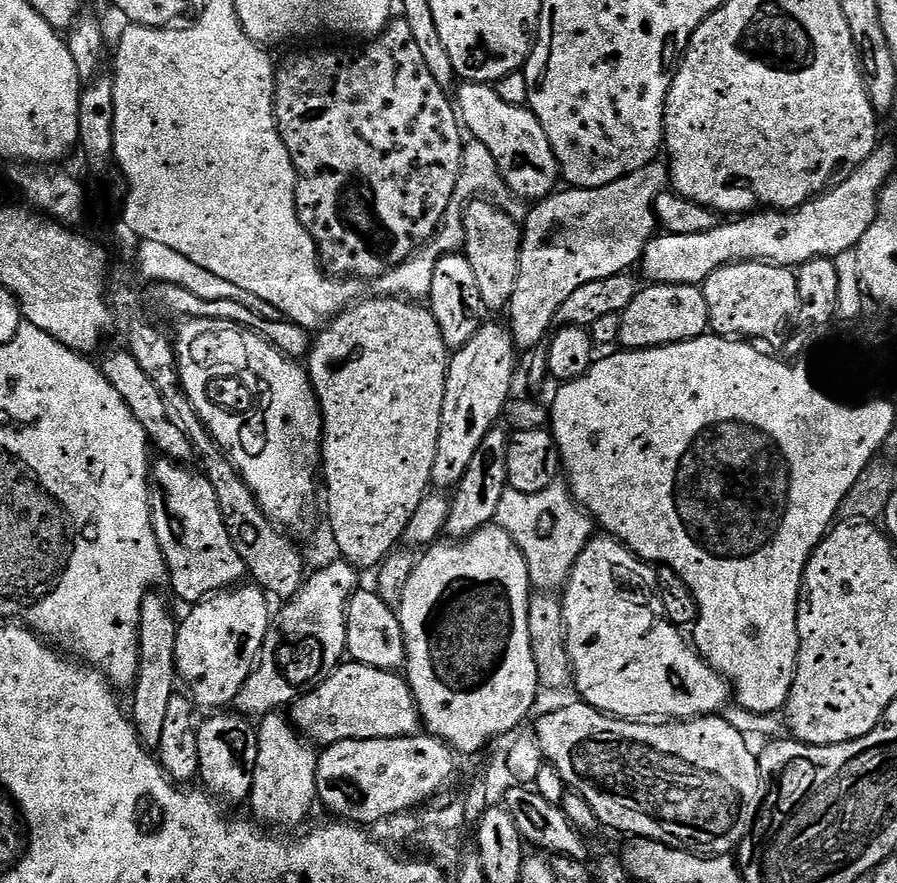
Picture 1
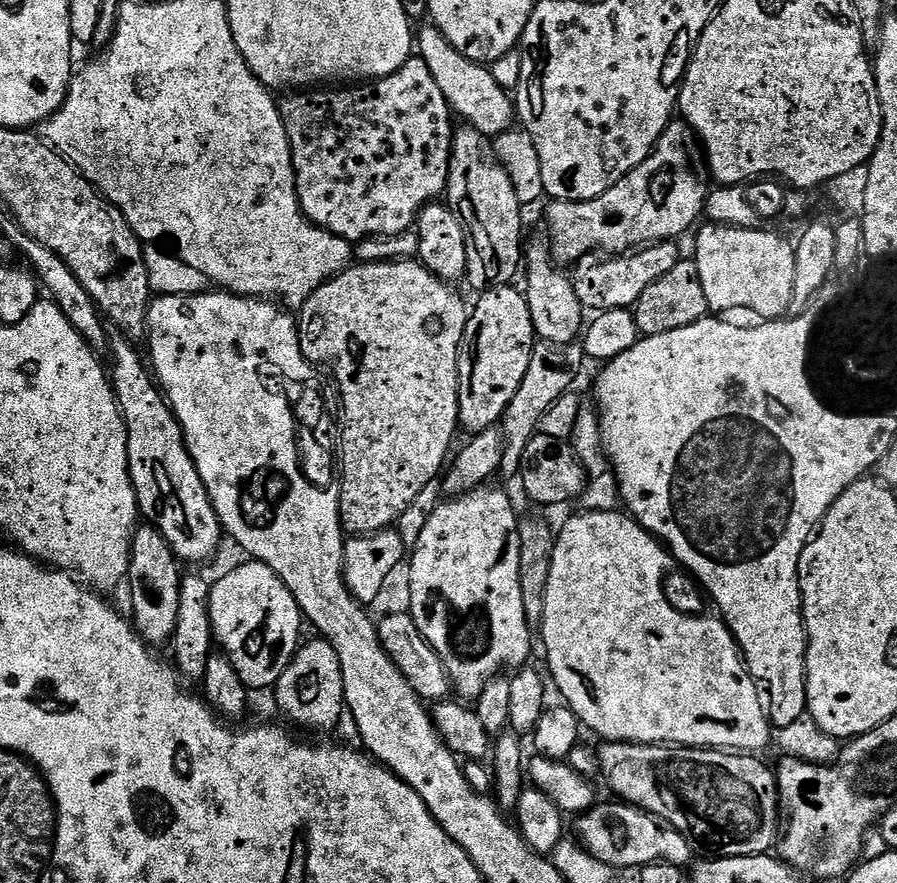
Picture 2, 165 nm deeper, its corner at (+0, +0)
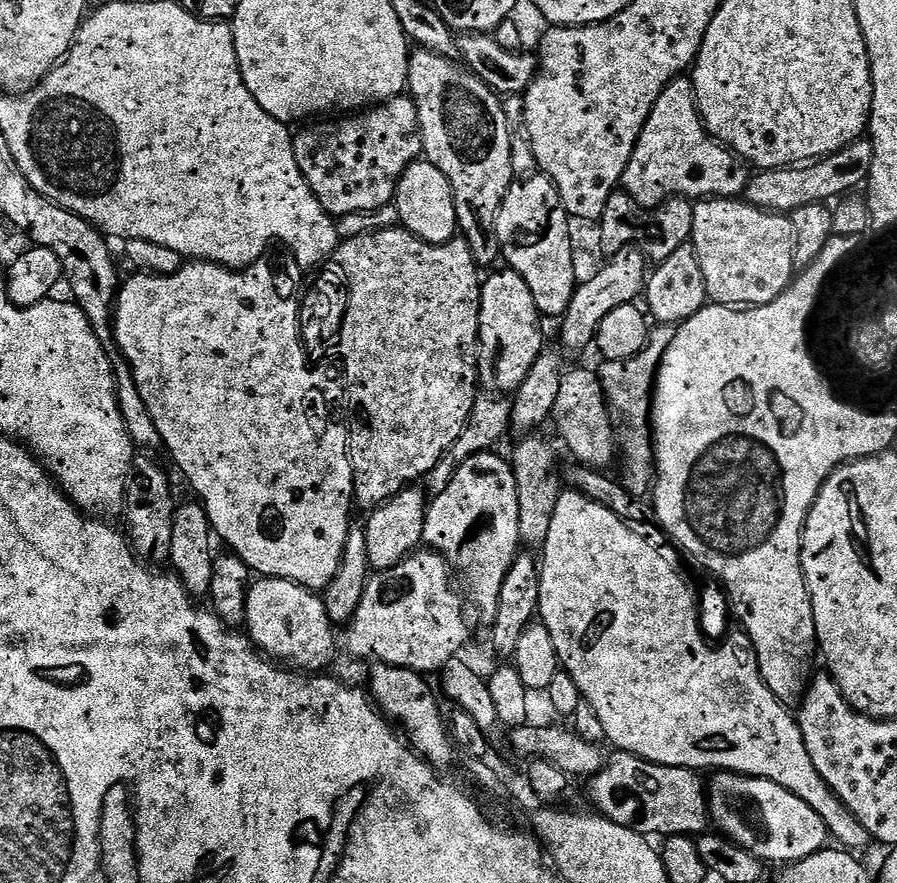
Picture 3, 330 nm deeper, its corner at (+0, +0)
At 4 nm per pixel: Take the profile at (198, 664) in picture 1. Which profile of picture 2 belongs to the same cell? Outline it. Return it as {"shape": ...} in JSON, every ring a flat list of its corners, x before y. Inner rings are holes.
{"shape":[[249,559,248,564,240,564,232,568,220,581,212,584,210,594,210,622,212,623,212,634,215,643,223,651,227,652,229,658,234,662,242,682,249,690,256,688,271,689,282,678,282,674,291,666,293,658,296,657,301,647,300,624,302,625,302,613,294,594,260,560]]}

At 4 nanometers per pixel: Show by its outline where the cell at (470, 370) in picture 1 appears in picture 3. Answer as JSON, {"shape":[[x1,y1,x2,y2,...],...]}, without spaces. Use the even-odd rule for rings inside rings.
{"shape":[[503,270,483,281,480,289,480,343,476,346,476,375,489,393,512,394,530,374,530,366,544,351,546,341,540,329,542,317,534,306,530,286,516,272]]}

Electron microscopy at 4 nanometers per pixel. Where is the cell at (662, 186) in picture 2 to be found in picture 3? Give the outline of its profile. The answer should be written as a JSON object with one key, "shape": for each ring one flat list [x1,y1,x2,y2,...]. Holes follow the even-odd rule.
{"shape":[[683,75,658,94,658,102,654,102,646,126,642,126,642,134,624,172,622,188,636,204,649,210,680,197,740,198,748,190,750,172,747,170,745,161,720,141,713,140,704,129,696,105,696,91,691,79]]}

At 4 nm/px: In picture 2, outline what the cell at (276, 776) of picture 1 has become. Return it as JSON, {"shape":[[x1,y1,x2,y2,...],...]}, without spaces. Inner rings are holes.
{"shape":[[315,638,297,651,292,664,278,678,274,685,276,704,284,711,288,720,293,720,300,728,317,728,320,732,328,732,346,712,344,703,344,675,342,662,338,662,338,650,330,641]]}

